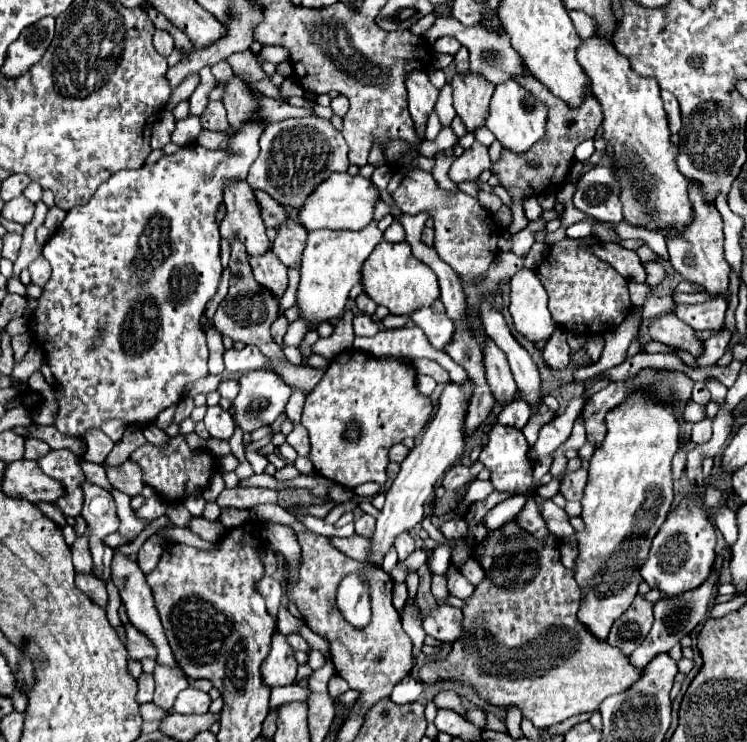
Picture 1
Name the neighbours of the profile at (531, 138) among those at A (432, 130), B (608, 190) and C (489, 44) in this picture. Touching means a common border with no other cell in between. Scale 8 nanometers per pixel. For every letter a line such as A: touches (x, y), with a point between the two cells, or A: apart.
A: apart
B: apart
C: touches (504, 82)

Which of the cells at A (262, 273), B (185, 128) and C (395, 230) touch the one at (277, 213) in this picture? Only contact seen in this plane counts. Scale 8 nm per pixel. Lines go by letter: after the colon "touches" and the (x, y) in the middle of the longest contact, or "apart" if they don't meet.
A: apart
B: apart
C: apart

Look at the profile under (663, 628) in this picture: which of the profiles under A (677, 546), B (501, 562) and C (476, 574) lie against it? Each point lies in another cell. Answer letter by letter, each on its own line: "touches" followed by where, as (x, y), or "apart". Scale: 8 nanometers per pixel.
A: touches (688, 590)
B: touches (631, 665)
C: apart

